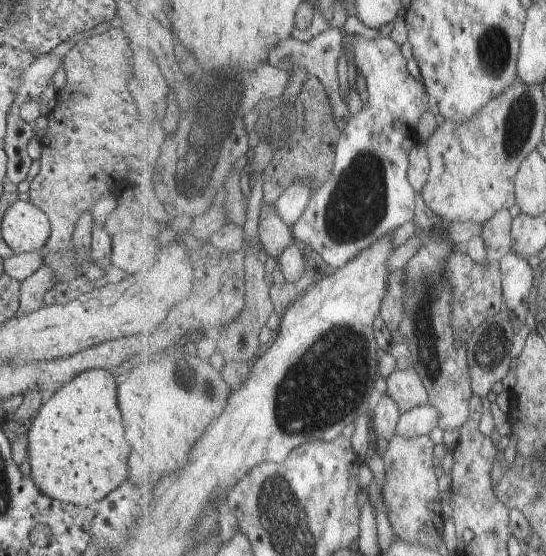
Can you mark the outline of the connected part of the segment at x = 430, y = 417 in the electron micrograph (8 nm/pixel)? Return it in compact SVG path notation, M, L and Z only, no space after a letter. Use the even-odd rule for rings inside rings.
M425 405L406 413L398 428L398 435L404 438L417 438L430 435L440 427L442 414L433 405Z

